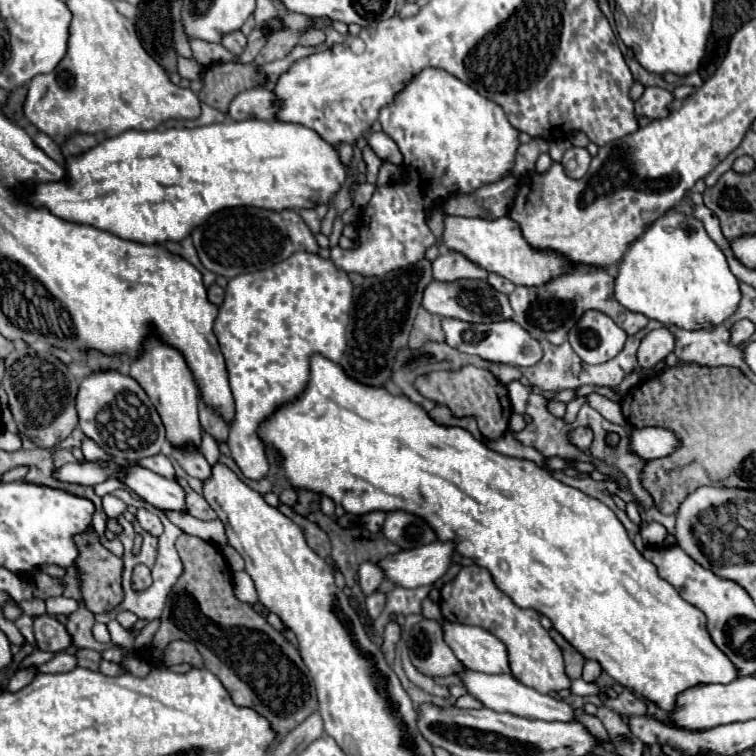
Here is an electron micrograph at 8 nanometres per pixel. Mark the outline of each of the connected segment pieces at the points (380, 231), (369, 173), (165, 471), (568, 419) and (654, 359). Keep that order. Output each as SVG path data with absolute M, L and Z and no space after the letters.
M427 67L417 73L389 105L379 111L383 131L399 145L405 157L409 181L377 185L369 205L361 213L357 249L331 249L331 261L337 269L355 271L365 277L383 275L415 261L435 243L425 225L425 215L433 205L453 193L471 193L485 183L505 177L519 147L519 131L511 127L503 109L479 95L455 75Z
M366 145L362 150L362 158L366 164L366 179L368 183L375 184L379 169L383 161L373 152L370 146Z
M159 453L155 457L141 459L141 465L147 467L147 469L151 469L151 471L155 471L155 473L159 473L159 475L163 475L163 477L167 477L167 479L175 479L173 465L171 465L171 461L163 453Z
M585 396L574 398L567 404L566 414L564 416L564 420L567 424L573 423L575 421L577 413L584 403L586 403Z
M655 329L651 331L639 345L637 361L639 367L645 371L651 371L659 361L663 361L675 347L675 339L667 329Z

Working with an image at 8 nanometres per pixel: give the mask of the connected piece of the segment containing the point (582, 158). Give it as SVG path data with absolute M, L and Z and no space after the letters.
M571 147L561 159L566 174L573 179L581 179L587 173L589 163L591 163L591 155L587 149L581 147Z

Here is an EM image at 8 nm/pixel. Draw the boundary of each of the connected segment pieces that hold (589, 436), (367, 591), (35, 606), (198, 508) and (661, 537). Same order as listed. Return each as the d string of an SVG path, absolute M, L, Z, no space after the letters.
M577 427L577 429L573 429L573 433L571 433L571 441L573 441L581 451L585 451L585 449L589 449L591 441L593 441L593 433L591 433L591 429L587 429L587 427Z
M363 563L359 567L359 585L365 597L375 593L381 581L383 581L383 571L375 563Z
M31 599L31 601L21 601L21 609L31 615L31 617L37 617L37 615L43 615L45 613L45 601L43 599Z
M177 477L175 481L179 481L181 489L185 491L185 505L187 505L187 513L189 513L189 515L193 515L193 517L197 517L197 519L203 519L203 521L217 519L217 513L209 507L209 503L207 503L199 493L195 493L195 491L189 487L189 483L187 483L185 479Z
M645 523L641 527L641 537L645 545L653 545L653 547L661 547L667 539L667 529L661 523Z

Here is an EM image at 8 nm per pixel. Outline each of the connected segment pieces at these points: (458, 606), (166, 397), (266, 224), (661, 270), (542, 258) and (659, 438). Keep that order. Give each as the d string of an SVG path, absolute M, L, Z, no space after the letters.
M479 565L463 567L453 581L443 585L439 607L445 621L461 623L461 625L475 625L497 635L509 649L509 661L513 669L511 673L523 685L539 693L561 691L571 685L571 679L565 675L565 669L563 669L561 649L549 637L549 633L541 627L539 613L533 609L517 607L505 593L501 593L495 587L493 577L487 569Z
M149 337L143 345L141 357L131 361L131 377L145 389L151 403L155 405L165 425L169 445L195 445L195 449L199 449L203 429L199 425L199 415L197 415L199 413L197 385L183 355L177 349L161 343L159 339Z
M235 207L223 209L211 215L195 233L191 233L193 245L205 269L213 271L215 275L223 275L227 279L237 277L241 273L255 273L259 269L269 269L279 261L285 261L295 251L317 253L319 245L301 219L297 211L267 211L255 207Z
M669 211L657 217L627 249L627 253L619 261L619 271L615 277L615 299L635 311L643 313L647 319L657 319L663 325L677 325L685 329L709 327L725 321L733 315L741 291L735 275L731 273L723 251L715 245L715 241L707 235L703 223L681 211Z
M445 215L443 219L443 235L439 239L439 245L447 251L461 253L471 263L479 265L481 269L489 273L499 273L501 277L507 277L515 285L527 285L537 287L547 283L551 277L557 277L569 269L573 269L561 255L549 253L549 251L535 251L527 245L527 241L521 235L521 229L515 221L509 217L499 219L481 219L481 217L455 217Z
M645 427L633 431L631 449L645 461L665 457L673 453L675 447L677 447L677 437L671 431L659 427Z

